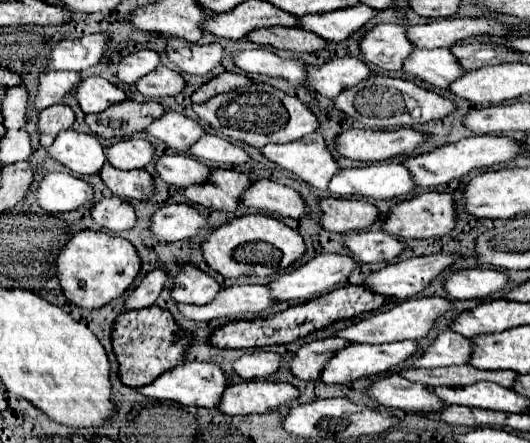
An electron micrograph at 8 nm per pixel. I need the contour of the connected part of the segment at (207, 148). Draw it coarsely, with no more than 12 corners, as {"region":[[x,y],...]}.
{"region":[[212,134],[192,146],[198,160],[250,162],[244,148]]}

